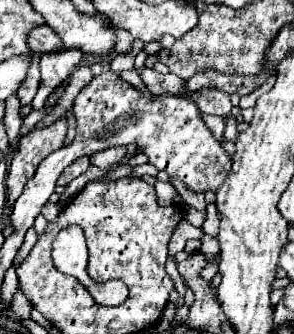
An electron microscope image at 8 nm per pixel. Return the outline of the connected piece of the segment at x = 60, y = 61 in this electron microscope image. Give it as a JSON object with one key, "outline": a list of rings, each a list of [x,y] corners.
{"outline":[[[64,49],[58,51],[58,55],[40,55],[42,81],[32,101],[32,109],[42,109],[46,105],[50,93],[70,77],[70,73],[78,67],[80,59],[82,59],[82,51],[78,49]]]}

